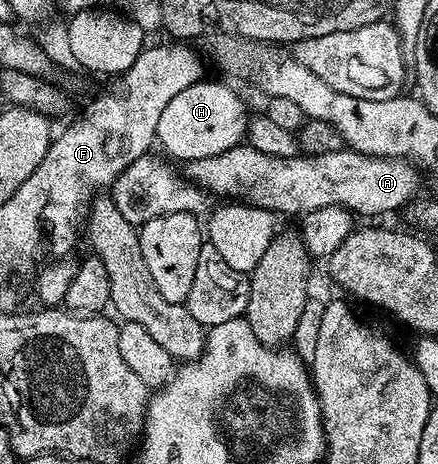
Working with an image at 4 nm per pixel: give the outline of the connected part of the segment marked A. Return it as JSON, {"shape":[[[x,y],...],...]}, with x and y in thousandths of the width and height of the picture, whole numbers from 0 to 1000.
{"shape":[[[548,313],[495,338],[434,345],[425,360],[427,384],[466,412],[553,425],[639,466],[689,468],[747,442],[790,446],[820,468],[874,463],[881,455],[911,459],[959,418],[961,371],[945,351],[920,338],[829,334],[799,321],[644,343],[596,330],[584,317]]]}

